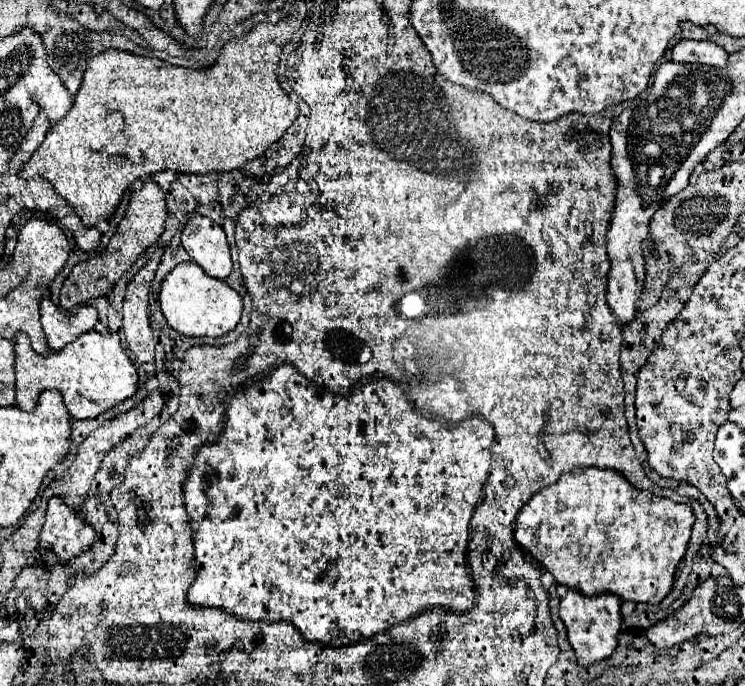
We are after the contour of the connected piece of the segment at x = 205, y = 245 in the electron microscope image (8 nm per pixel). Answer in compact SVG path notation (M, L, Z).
M193 217L183 233L181 243L189 257L211 277L227 279L231 273L231 253L225 239L225 231L213 225L207 217Z

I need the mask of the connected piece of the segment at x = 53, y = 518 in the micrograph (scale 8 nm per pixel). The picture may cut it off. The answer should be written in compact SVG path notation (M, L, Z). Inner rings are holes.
M51 497L39 541L39 561L44 564L42 553L50 551L59 557L61 565L67 565L73 557L89 551L93 541L95 531L85 525L83 517L73 513L59 497Z

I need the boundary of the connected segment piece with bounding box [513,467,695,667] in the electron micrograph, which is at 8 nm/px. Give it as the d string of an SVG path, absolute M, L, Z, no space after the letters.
M575 469L561 475L561 479L537 491L515 519L515 541L531 553L555 577L557 583L571 587L561 599L559 617L565 623L567 639L575 651L577 663L589 667L617 649L617 635L621 629L621 601L661 603L673 589L677 563L683 559L691 529L695 523L693 509L685 503L675 503L665 497L655 497L649 491L639 491L629 481L611 469Z

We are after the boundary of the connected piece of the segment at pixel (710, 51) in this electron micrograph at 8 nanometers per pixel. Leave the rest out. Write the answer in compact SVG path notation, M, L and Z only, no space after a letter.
M683 39L673 49L671 59L675 63L701 63L711 67L725 67L729 53L711 41L691 41Z

